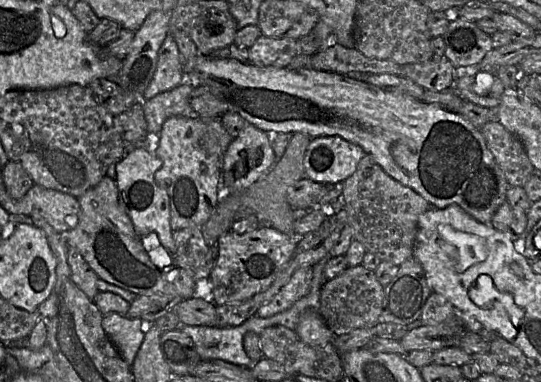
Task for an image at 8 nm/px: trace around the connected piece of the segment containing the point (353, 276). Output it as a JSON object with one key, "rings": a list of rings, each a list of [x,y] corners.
{"rings":[[[363,265],[349,267],[322,286],[319,314],[336,337],[359,328],[372,328],[380,323],[384,296],[385,287],[377,280],[375,271]]]}

